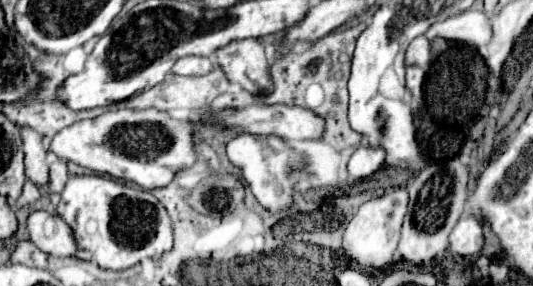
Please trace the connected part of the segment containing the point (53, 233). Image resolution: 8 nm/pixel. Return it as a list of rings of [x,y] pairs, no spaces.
[[[34,211],[28,215],[26,229],[30,233],[30,241],[44,253],[52,253],[58,257],[76,253],[72,229],[58,215]]]

